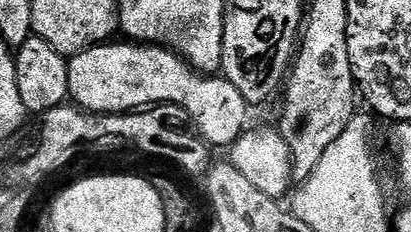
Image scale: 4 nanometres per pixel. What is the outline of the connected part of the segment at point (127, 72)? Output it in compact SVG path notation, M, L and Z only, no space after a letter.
M130 40L122 41L90 46L85 52L76 54L68 61L69 98L74 105L92 114L126 114L149 106L166 106L168 104L182 106L199 137L211 148L234 146L236 140L248 129L247 110L249 110L249 103L226 78L208 76L197 70L192 70L191 65L184 58L162 46L136 44Z

